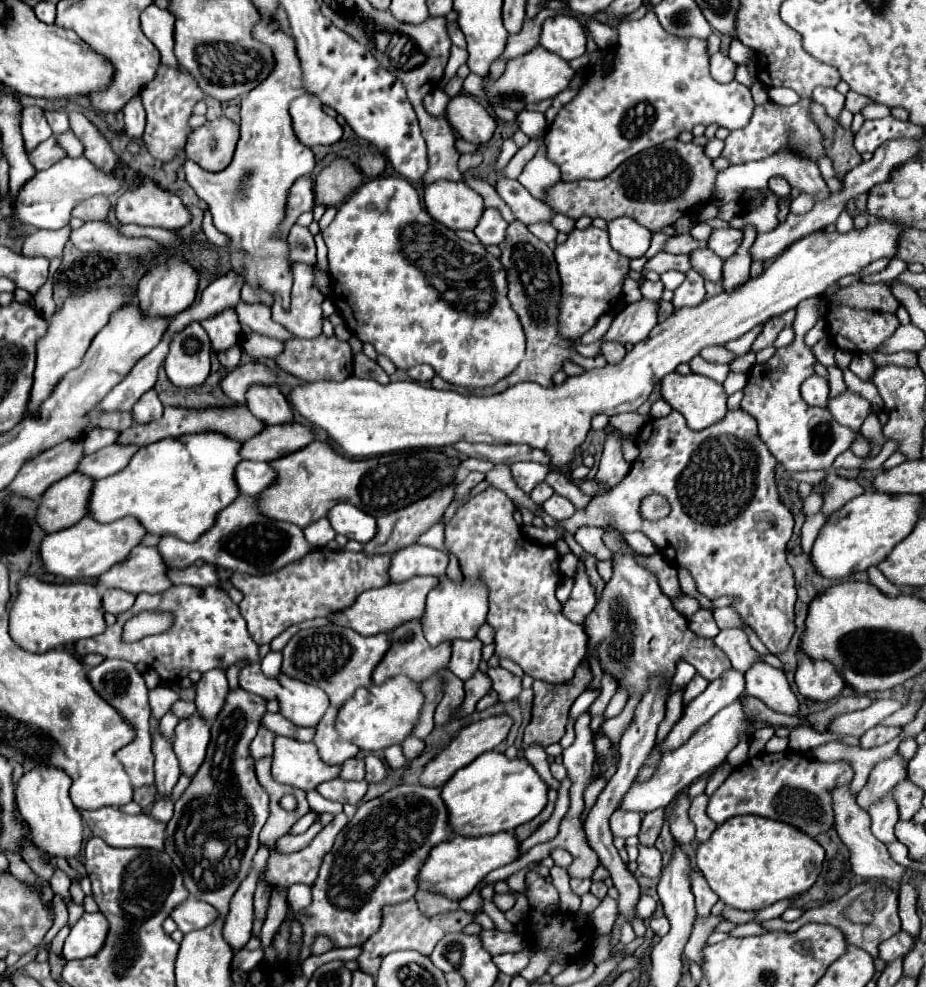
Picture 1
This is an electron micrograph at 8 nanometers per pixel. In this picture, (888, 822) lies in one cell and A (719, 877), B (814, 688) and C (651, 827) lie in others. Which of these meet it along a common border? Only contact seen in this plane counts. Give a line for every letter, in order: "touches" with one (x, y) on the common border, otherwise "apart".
A: apart
B: apart
C: apart

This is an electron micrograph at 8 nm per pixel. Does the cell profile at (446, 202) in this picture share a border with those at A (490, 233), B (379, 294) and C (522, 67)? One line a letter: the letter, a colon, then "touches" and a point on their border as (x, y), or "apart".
A: touches (479, 219)
B: touches (438, 220)
C: apart

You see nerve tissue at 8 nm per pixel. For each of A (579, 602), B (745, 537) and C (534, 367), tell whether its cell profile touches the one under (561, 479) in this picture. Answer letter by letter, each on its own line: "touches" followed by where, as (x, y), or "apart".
A: apart
B: touches (585, 506)
C: apart

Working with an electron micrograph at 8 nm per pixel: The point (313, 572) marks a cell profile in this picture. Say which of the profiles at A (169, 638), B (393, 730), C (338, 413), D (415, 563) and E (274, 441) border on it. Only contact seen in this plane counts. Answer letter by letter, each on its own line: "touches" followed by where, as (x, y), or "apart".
A: touches (246, 626)
B: apart
C: apart
D: touches (388, 567)
E: apart

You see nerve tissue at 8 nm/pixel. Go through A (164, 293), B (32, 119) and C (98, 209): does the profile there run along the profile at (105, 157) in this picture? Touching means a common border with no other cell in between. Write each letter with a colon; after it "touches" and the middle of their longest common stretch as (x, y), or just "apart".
A: apart
B: apart
C: apart

